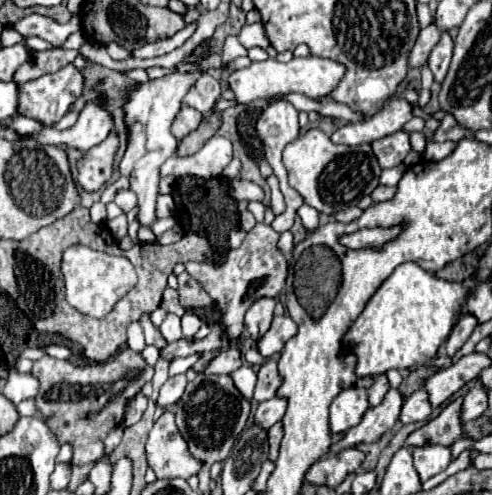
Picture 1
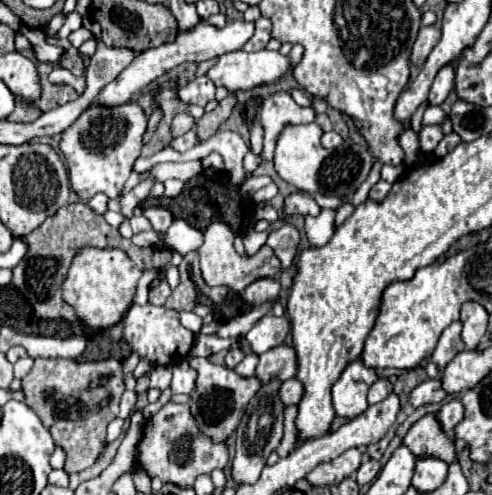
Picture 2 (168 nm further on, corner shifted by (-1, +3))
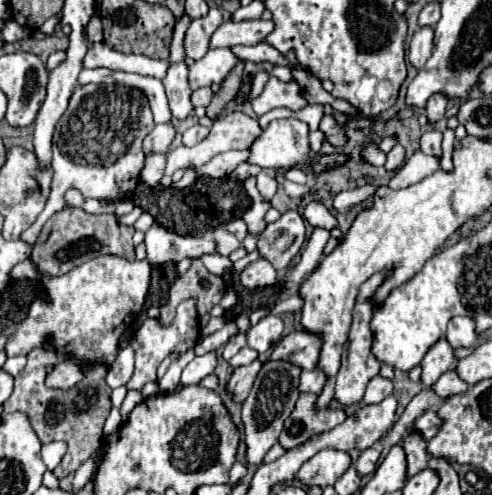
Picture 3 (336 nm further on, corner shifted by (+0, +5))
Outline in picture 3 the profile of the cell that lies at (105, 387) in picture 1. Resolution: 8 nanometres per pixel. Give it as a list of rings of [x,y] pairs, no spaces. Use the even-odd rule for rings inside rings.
[[[33,349],[27,355],[25,369],[15,377],[15,389],[13,389],[13,395],[3,403],[3,413],[13,413],[13,411],[25,413],[41,443],[51,443],[61,439],[69,445],[61,463],[53,469],[53,475],[57,479],[63,479],[69,473],[75,473],[81,467],[81,463],[85,463],[91,457],[91,453],[101,447],[103,423],[111,411],[111,387],[105,383],[107,369],[101,365],[95,365],[87,371],[85,379],[75,387],[67,391],[49,389],[43,385],[43,381],[55,363],[59,363],[59,355],[55,351]]]

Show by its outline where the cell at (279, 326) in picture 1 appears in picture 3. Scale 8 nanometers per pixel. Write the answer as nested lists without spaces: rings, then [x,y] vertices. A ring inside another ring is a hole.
[[[267,315],[255,327],[247,331],[247,345],[257,353],[265,353],[271,349],[283,335],[283,321],[281,317]]]

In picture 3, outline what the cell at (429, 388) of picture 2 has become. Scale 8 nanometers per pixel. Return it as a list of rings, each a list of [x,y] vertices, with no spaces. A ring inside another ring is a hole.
[[[447,371],[447,373],[443,373],[437,379],[437,383],[433,385],[433,389],[441,397],[451,397],[451,395],[457,395],[457,393],[465,393],[469,389],[469,385],[465,381],[461,381],[461,377],[457,375],[457,371]]]

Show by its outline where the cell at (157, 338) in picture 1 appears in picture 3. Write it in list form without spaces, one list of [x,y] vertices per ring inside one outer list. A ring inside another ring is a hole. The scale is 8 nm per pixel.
[[[187,299],[177,307],[175,321],[169,327],[163,327],[157,319],[147,317],[137,327],[137,331],[135,331],[133,339],[131,339],[131,347],[135,349],[135,371],[133,371],[131,381],[127,383],[127,389],[141,389],[145,383],[157,381],[155,373],[157,373],[159,363],[173,351],[185,353],[187,349],[193,349],[197,341],[199,341],[199,317],[197,317],[197,307],[195,307],[193,299]]]

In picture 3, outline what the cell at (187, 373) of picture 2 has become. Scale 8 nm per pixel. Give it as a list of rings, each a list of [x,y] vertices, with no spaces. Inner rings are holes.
[[[209,351],[205,355],[199,355],[195,357],[185,369],[183,369],[183,375],[181,375],[181,383],[183,385],[195,385],[199,383],[203,377],[211,375],[217,367],[217,351]]]

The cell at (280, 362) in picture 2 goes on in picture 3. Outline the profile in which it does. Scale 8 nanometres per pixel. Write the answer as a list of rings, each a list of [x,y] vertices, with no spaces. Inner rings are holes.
[[[305,329],[285,335],[273,349],[271,359],[287,359],[301,365],[303,369],[313,369],[321,353],[321,337]]]

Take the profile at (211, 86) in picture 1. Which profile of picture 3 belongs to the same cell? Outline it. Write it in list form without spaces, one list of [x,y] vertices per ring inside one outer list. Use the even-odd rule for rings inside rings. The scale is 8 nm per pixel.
[[[201,87],[201,89],[197,89],[195,93],[193,93],[193,97],[191,97],[191,101],[193,101],[193,105],[195,107],[207,107],[209,105],[209,101],[211,101],[211,97],[213,97],[213,91],[211,91],[211,87]]]

